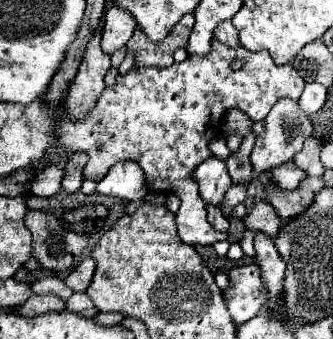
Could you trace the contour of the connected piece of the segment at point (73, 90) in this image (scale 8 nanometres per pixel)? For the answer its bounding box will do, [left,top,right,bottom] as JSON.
[65,24,111,116]

